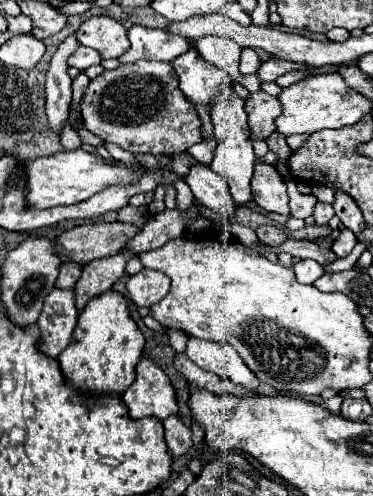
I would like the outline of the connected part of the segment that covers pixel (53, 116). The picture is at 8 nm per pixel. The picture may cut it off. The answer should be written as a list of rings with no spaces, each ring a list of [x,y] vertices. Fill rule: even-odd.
[[[71,33],[57,49],[57,53],[51,59],[49,71],[47,71],[47,117],[49,127],[59,133],[63,123],[67,121],[69,105],[71,105],[71,77],[67,73],[69,65],[67,59],[73,55],[81,43],[77,41],[77,33]]]

